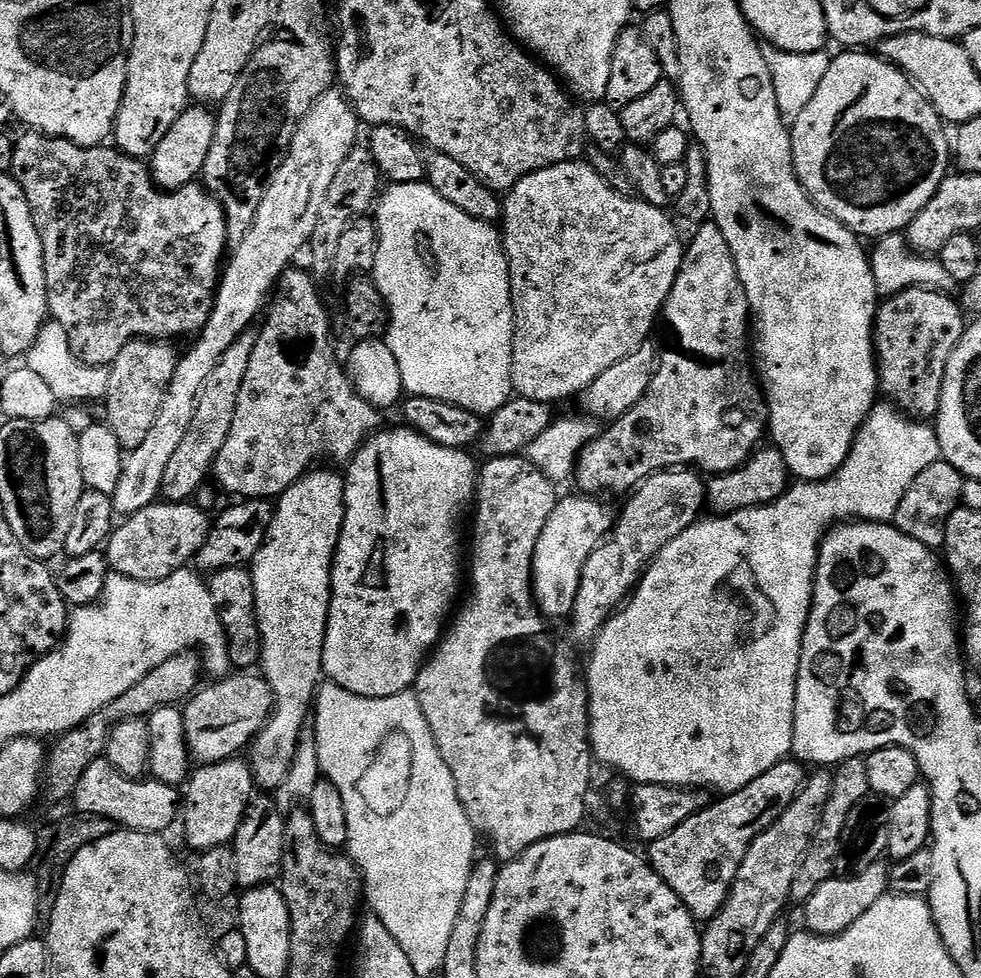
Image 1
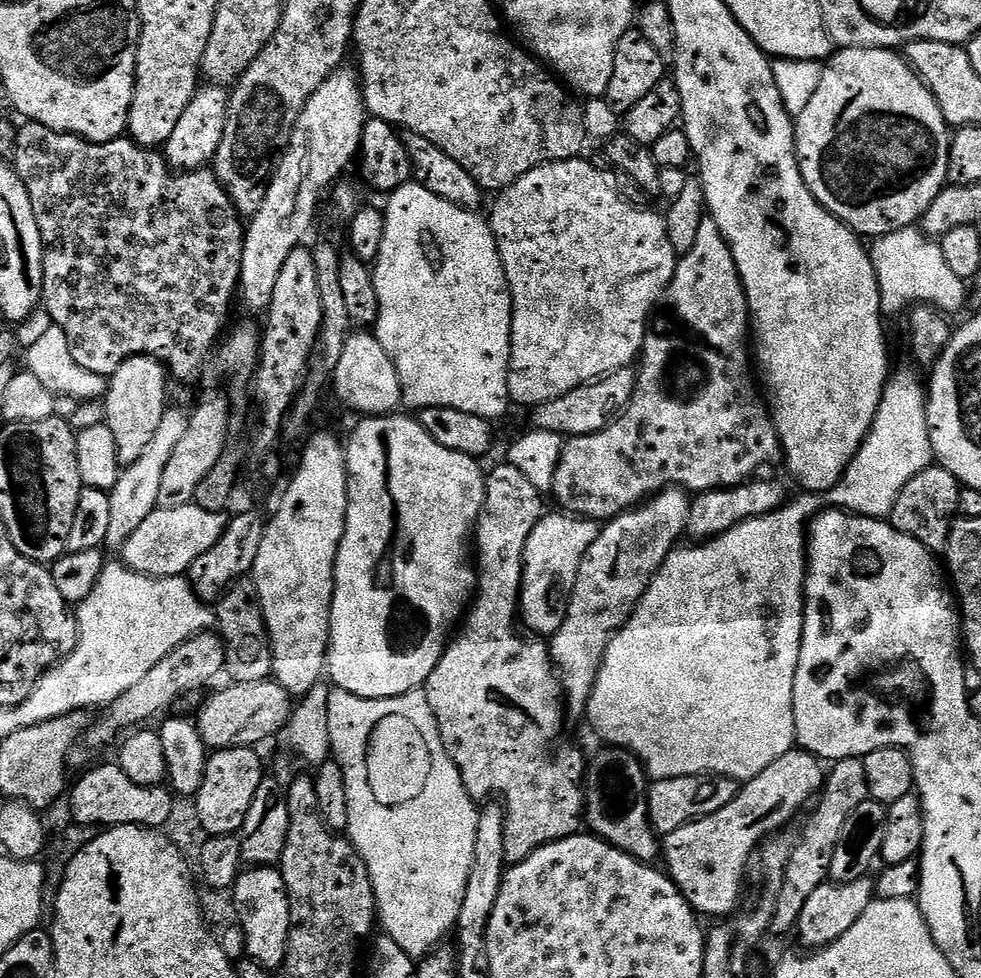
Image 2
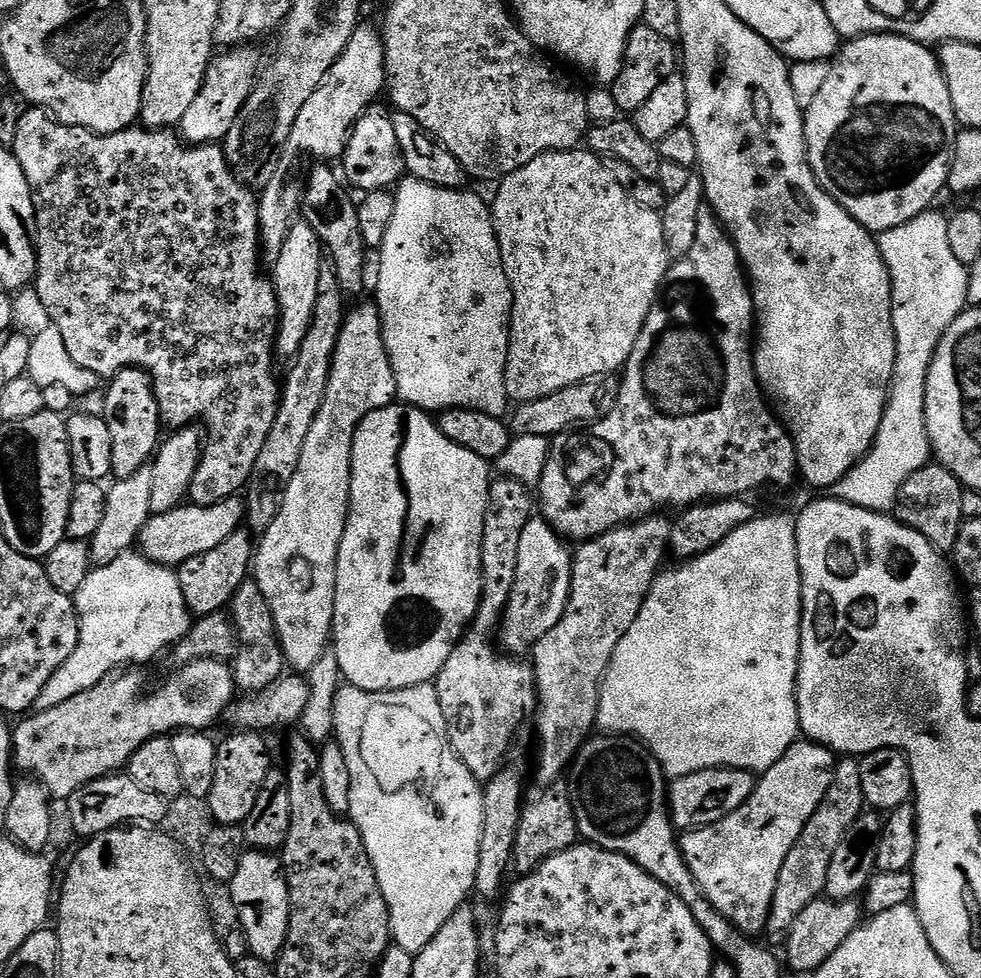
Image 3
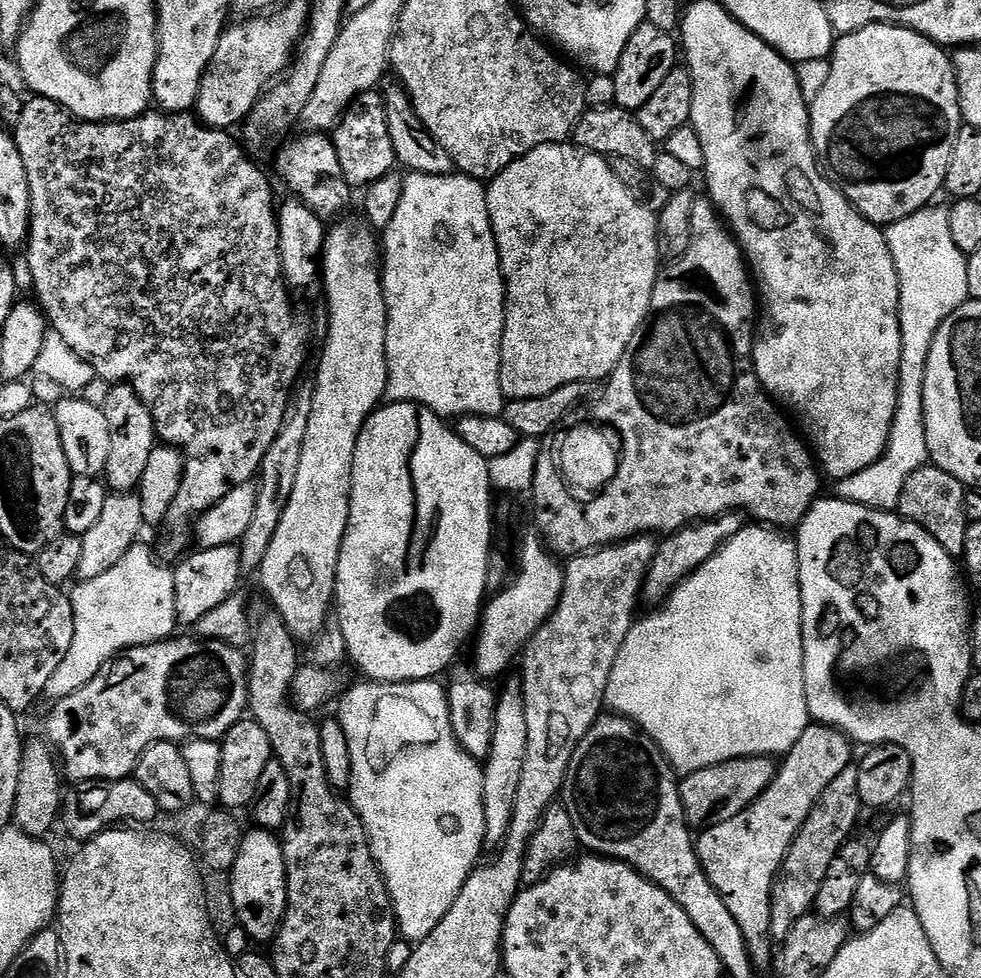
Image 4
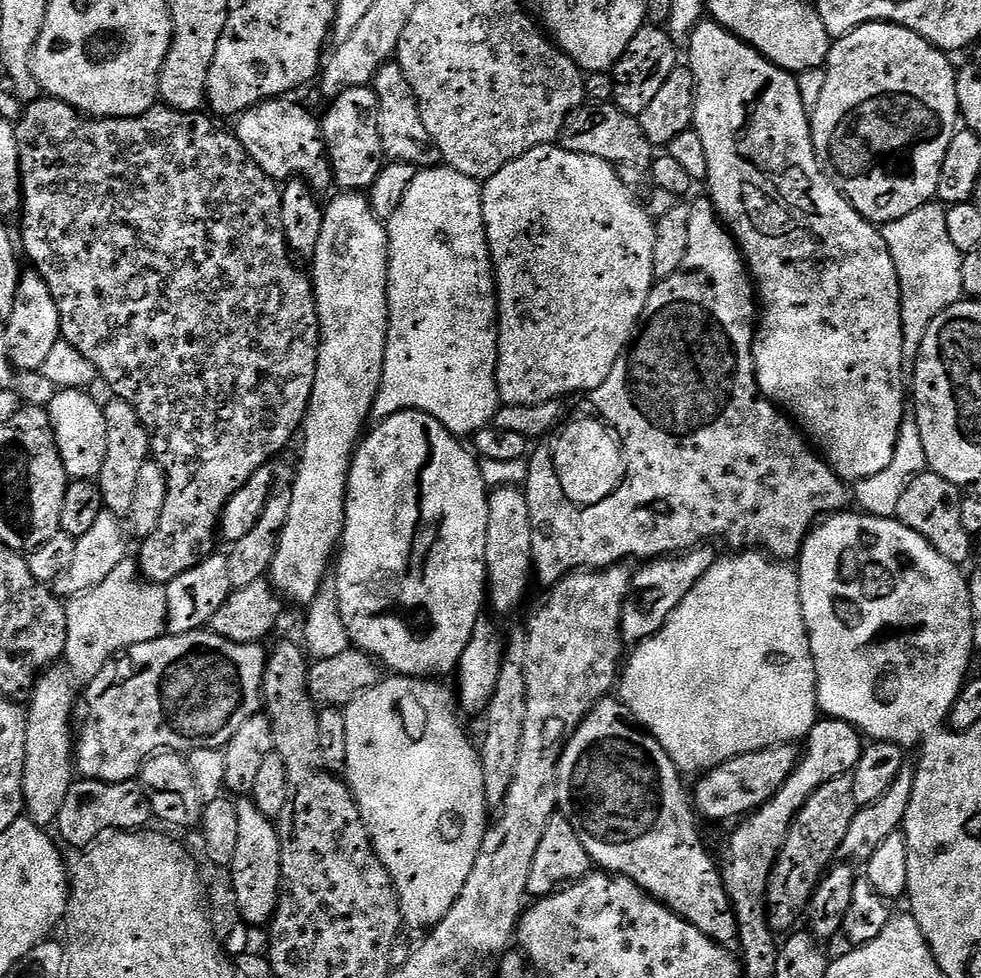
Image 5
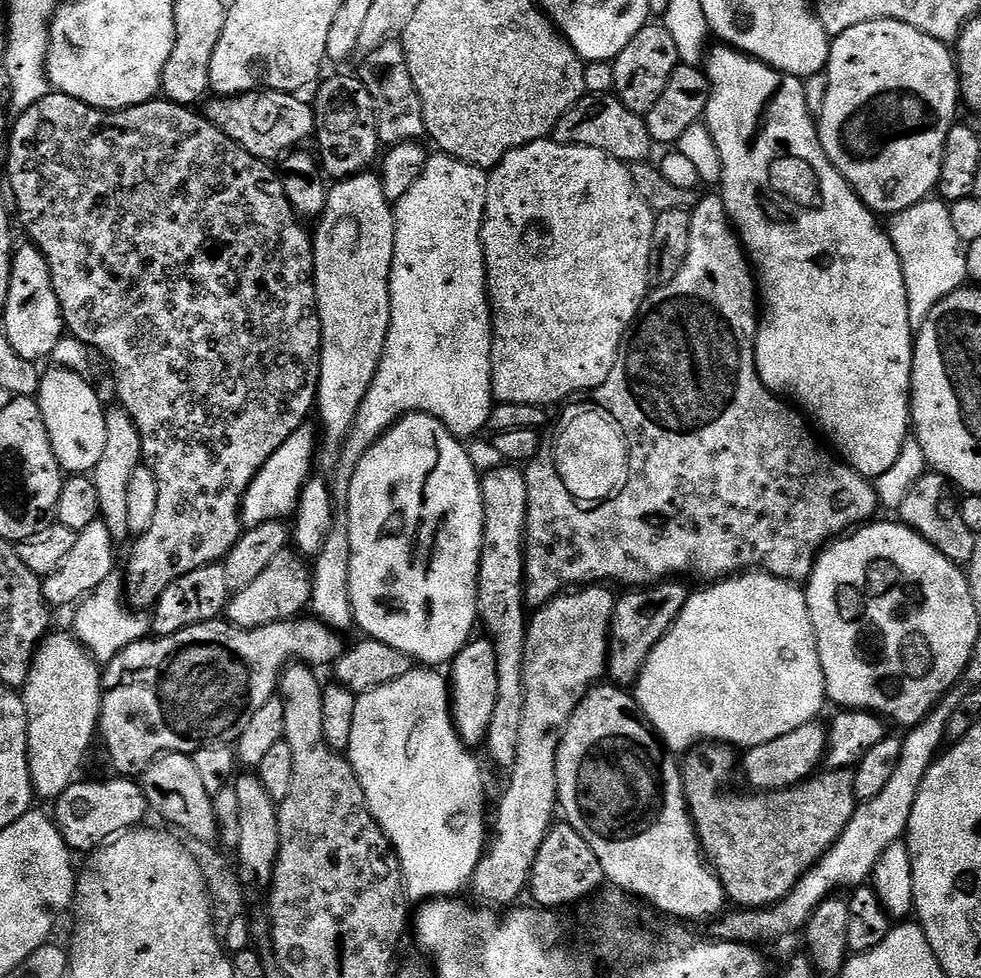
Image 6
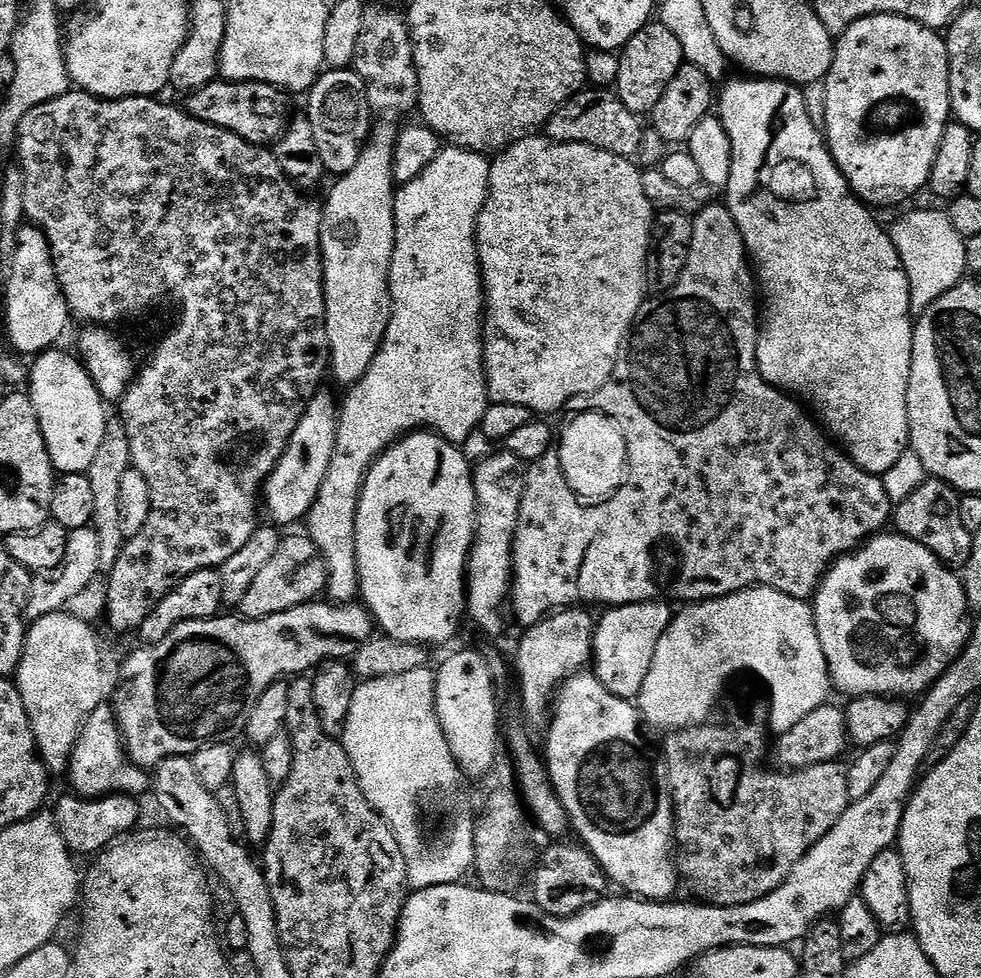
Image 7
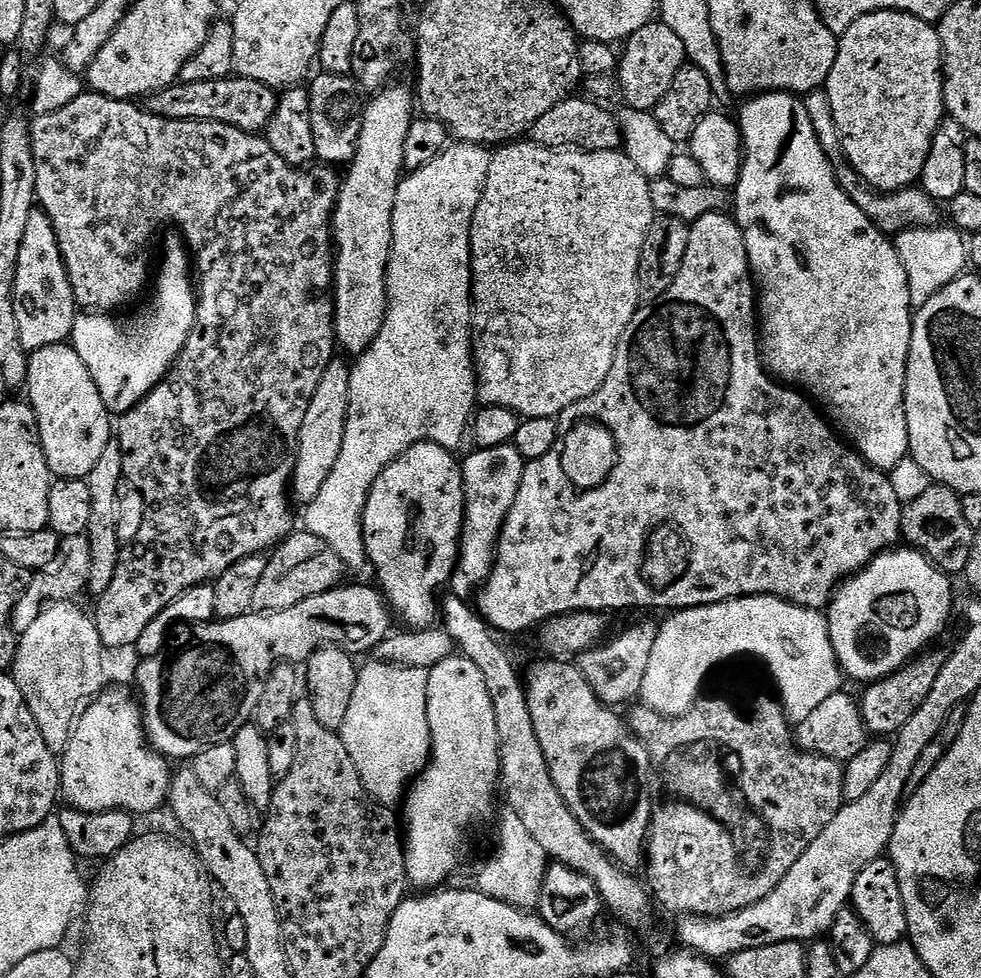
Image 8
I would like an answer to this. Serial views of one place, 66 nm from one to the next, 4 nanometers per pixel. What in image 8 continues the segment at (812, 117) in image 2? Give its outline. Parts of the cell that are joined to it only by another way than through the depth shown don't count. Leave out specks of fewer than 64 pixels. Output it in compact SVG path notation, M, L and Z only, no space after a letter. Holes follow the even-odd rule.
M871 12L865 16L859 16L839 37L834 66L828 75L826 85L828 105L834 114L834 126L838 130L840 150L847 167L853 168L863 183L869 188L875 188L879 192L896 192L901 188L913 187L919 181L922 174L922 166L926 166L926 154L930 154L930 142L934 142L934 130L944 121L946 109L944 106L944 51L940 45L940 33L927 20L920 20L917 16L911 16L905 12Z

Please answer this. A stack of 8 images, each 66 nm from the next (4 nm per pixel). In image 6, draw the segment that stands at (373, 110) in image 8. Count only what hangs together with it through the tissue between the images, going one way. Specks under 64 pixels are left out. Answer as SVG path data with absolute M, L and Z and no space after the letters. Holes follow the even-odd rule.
M371 171L333 183L327 189L324 212L314 228L312 253L316 282L316 309L320 315L320 381L316 387L315 415L320 415L322 452L335 457L339 453L352 422L360 409L370 382L380 365L390 330L390 274L394 262L396 213L384 196L379 175Z

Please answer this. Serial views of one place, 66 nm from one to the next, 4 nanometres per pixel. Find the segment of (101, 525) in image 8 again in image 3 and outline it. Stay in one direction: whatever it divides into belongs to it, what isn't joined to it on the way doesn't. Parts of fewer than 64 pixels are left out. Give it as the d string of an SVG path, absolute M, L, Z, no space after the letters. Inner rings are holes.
M124 368L111 377L106 388L106 430L110 430L110 462L116 480L130 478L156 455L162 443L160 407L152 389L152 380L141 368Z

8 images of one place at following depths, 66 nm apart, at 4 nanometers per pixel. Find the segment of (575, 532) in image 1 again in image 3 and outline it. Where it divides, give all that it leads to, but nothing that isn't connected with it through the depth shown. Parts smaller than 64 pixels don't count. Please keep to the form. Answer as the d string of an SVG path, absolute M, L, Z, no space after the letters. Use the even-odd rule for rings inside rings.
M533 518L522 526L522 538L518 538L518 570L498 625L498 644L505 653L517 658L531 653L535 644L562 622L562 614L566 614L566 602L570 598L573 555L573 549L564 537L544 519Z

